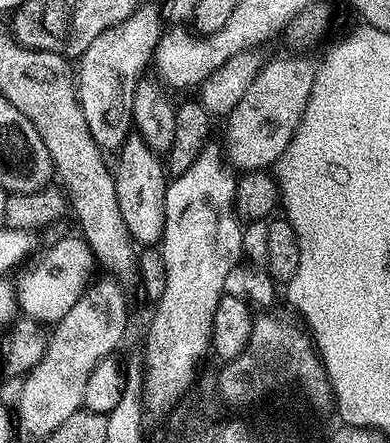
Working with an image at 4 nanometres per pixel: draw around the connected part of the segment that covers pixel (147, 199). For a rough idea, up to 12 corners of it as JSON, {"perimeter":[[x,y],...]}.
{"perimeter":[[132,132],[117,151],[117,204],[132,239],[163,237],[165,162]]}

